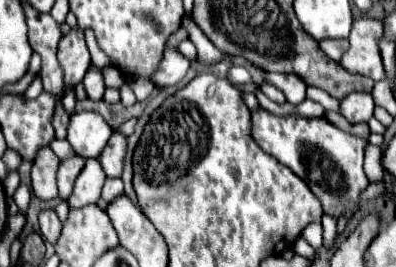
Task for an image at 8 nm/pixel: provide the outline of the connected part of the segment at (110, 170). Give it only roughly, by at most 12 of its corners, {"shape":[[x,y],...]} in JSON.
{"shape":[[115,131],[99,155],[107,177],[121,177],[127,135]]}

